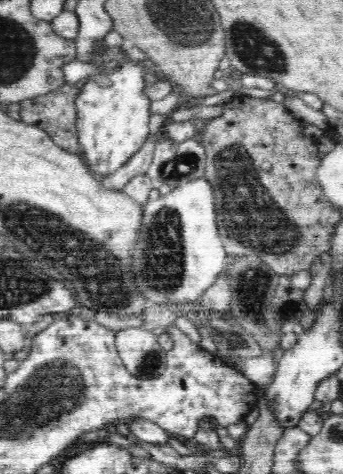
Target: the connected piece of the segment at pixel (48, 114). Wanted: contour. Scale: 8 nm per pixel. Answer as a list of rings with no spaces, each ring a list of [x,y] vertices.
[[[65,83],[62,90],[20,102],[21,121],[36,123],[44,131],[54,131],[54,143],[66,151],[80,154],[83,149],[76,129],[76,96],[82,87]]]

